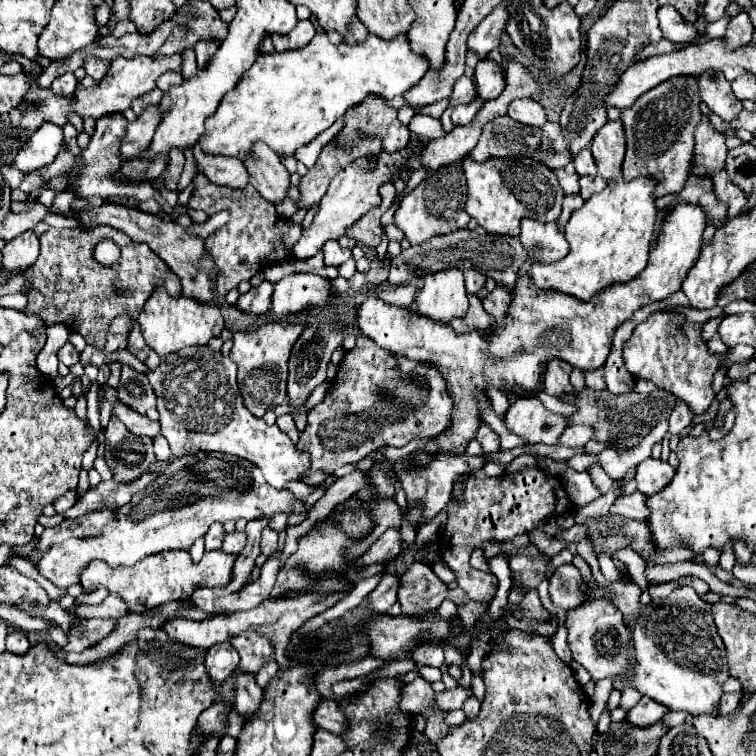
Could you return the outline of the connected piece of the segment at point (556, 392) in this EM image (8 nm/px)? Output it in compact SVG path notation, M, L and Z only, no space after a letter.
M551 361L547 363L547 373L545 373L545 381L543 381L543 391L547 395L553 397L563 397L563 393L571 393L575 395L577 391L573 389L573 385L569 383L569 373L571 373L571 365L563 363L563 361Z

